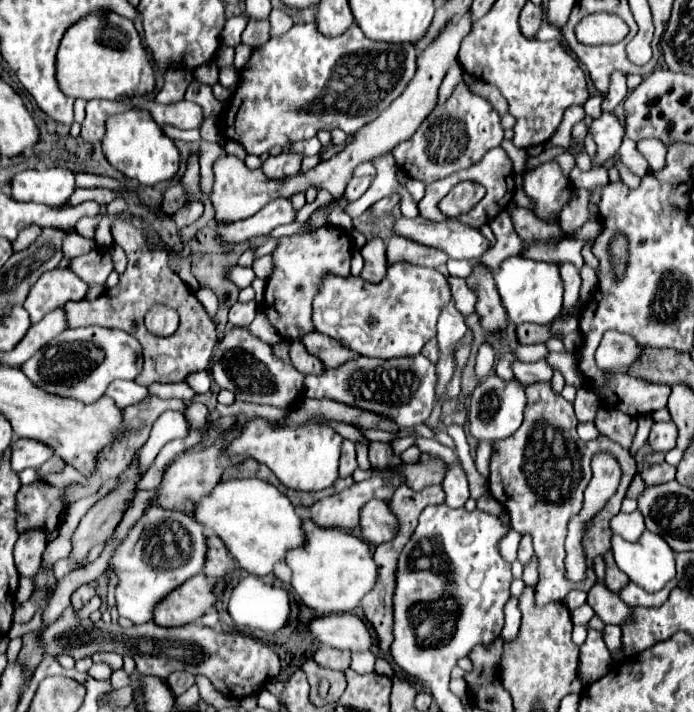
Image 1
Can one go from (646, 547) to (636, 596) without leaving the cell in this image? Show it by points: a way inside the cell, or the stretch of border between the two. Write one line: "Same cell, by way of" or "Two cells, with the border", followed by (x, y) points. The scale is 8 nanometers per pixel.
Two cells, with the border (630, 581), (632, 583), (638, 584), (647, 592), (657, 593), (663, 590), (663, 588), (665, 588), (665, 586), (671, 580), (674, 579)

